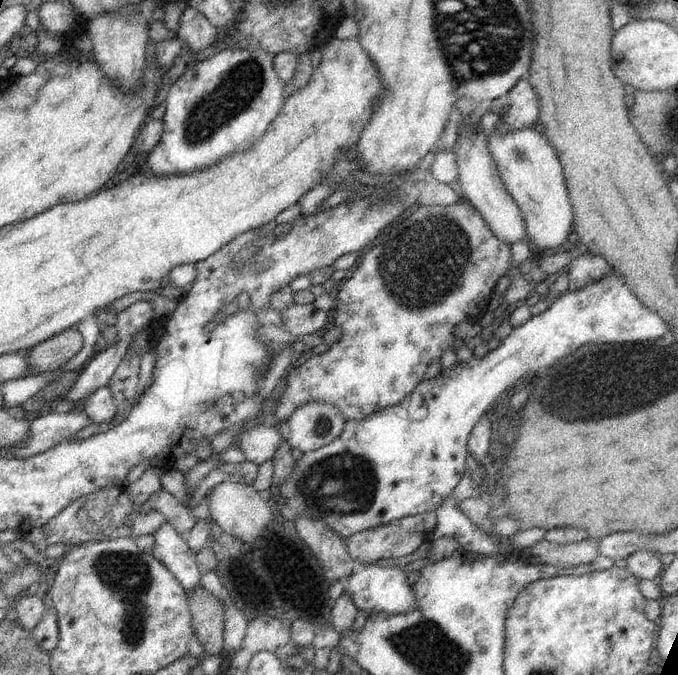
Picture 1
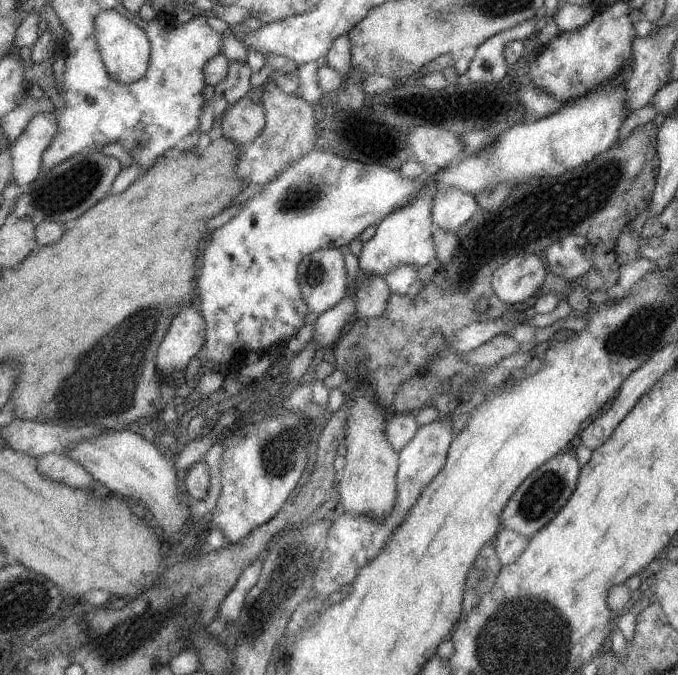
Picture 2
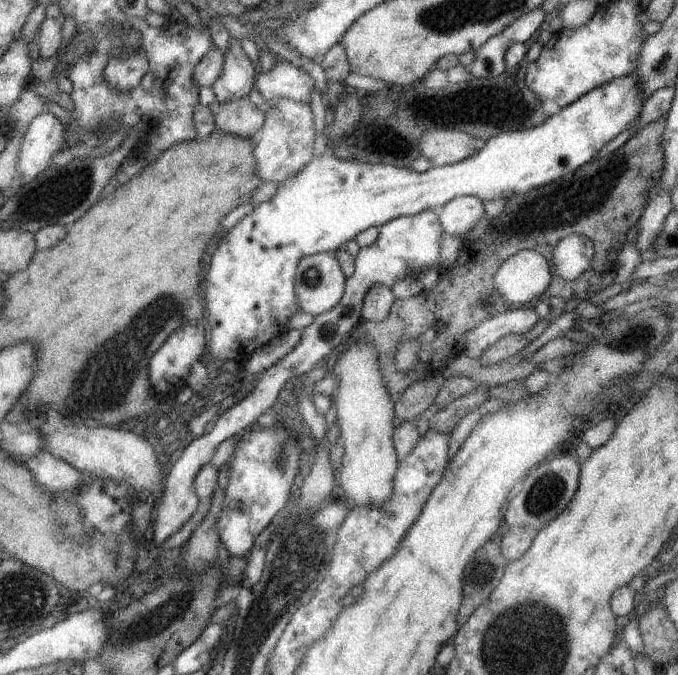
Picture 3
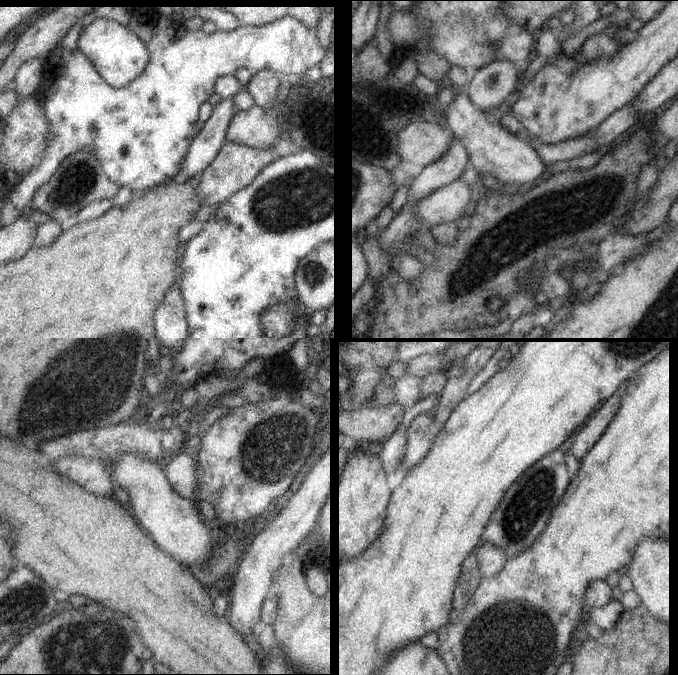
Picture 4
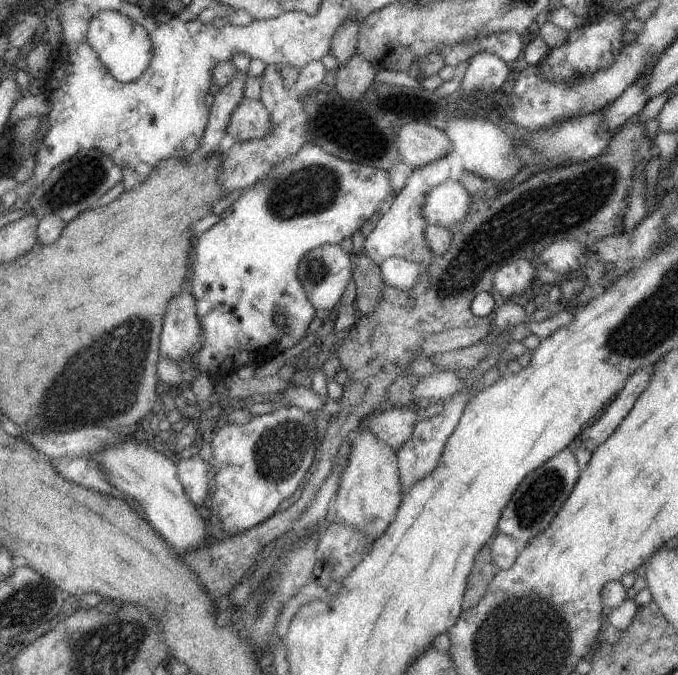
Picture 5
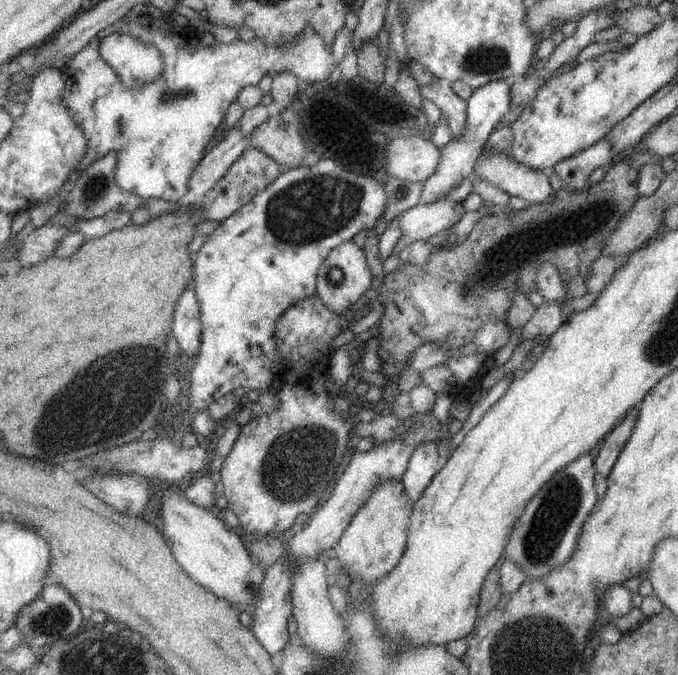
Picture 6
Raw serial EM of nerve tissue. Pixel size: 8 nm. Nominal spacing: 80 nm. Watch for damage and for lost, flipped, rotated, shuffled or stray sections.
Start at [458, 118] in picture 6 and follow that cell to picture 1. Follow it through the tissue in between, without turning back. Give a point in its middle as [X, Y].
[170, 548]

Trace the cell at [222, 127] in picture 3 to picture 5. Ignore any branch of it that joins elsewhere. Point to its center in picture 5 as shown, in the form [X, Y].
[250, 120]

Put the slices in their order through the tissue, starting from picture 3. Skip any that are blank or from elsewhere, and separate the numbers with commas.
3, 2, 5, 4, 6, 1

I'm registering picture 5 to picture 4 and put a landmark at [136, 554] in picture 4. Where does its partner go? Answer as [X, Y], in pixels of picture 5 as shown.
[145, 555]

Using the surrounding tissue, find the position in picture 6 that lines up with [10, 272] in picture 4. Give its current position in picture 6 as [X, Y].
[30, 281]

